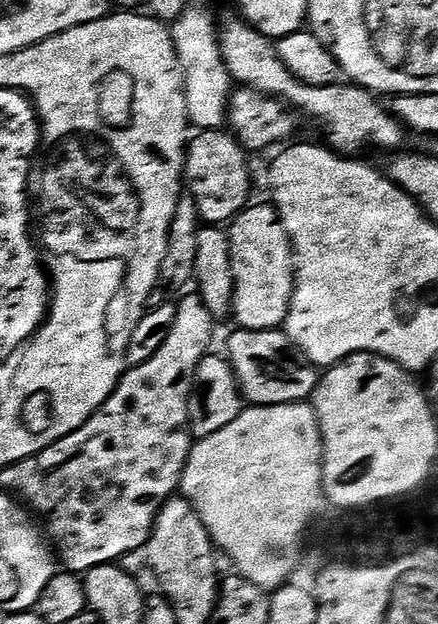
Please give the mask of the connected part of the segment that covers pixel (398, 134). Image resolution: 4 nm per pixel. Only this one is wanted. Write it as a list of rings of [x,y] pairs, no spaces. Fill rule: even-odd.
[[[235,16],[231,22],[223,25],[221,23],[218,43],[231,79],[239,87],[255,90],[268,98],[276,98],[283,104],[289,104],[295,111],[303,110],[308,117],[315,118],[322,125],[327,138],[325,141],[343,155],[357,155],[357,150],[362,150],[365,146],[375,146],[378,150],[394,152],[408,137],[402,123],[385,105],[381,106],[377,102],[379,99],[371,91],[363,90],[357,84],[309,86],[292,76],[280,60],[277,45],[241,17]]]

